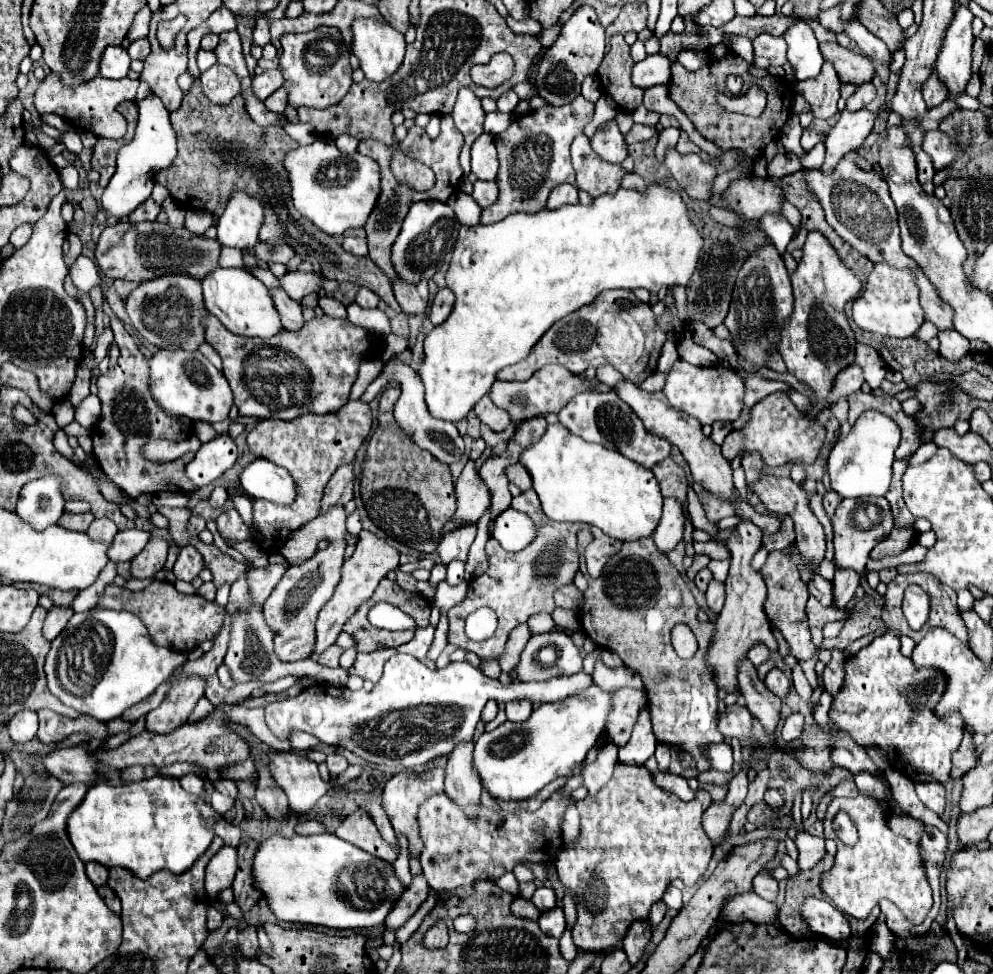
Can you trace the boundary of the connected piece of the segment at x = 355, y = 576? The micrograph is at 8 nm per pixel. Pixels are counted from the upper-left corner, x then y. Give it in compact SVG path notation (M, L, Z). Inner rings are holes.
M360 531L358 539L360 541L356 545L354 555L350 559L346 559L344 565L342 565L342 579L336 585L336 591L334 591L332 599L318 613L318 619L316 619L316 653L322 653L324 649L328 649L336 641L336 637L340 635L344 623L360 609L360 603L364 603L372 597L372 593L376 591L380 579L384 579L388 571L398 567L400 553L394 547L386 545L382 539L378 539L370 531Z

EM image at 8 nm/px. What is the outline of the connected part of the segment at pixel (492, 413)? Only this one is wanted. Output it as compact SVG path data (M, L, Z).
M484 395L484 397L474 405L474 411L476 411L478 419L480 419L482 423L486 423L494 433L504 431L504 429L510 425L510 423L508 423L508 415L504 415L504 411L496 409L488 395Z

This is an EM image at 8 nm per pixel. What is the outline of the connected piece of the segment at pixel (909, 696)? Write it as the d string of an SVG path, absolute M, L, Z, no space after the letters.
M892 631L884 633L882 637L874 637L874 641L860 649L854 657L846 659L844 663L844 685L832 699L830 707L830 725L834 729L846 731L860 747L880 749L886 753L890 767L908 775L914 783L922 781L950 781L950 767L952 767L952 751L960 745L964 735L964 723L958 713L952 717L940 719L936 717L934 709L940 701L948 681L946 675L936 667L916 667L912 659L900 653L900 637Z

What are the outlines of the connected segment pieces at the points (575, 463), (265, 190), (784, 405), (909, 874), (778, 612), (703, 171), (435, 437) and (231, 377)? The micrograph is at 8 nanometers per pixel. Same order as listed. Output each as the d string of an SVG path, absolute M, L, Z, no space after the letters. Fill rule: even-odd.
M562 423L548 425L542 439L522 451L520 463L532 475L542 511L552 521L594 525L622 543L650 537L660 521L664 497L654 473L618 451L586 443Z
M200 79L194 81L194 87L186 93L180 109L172 111L170 119L178 135L178 157L168 171L156 173L156 183L164 185L178 203L190 203L190 207L210 211L216 225L232 191L240 189L252 197L258 195L266 207L262 241L282 237L296 249L296 253L314 257L326 279L352 281L360 287L366 287L378 293L382 301L386 301L396 313L402 313L394 299L388 277L372 263L370 257L354 257L346 253L330 235L320 231L312 221L302 219L302 215L294 209L290 197L290 179L282 163L286 153L296 149L298 143L282 127L256 125L246 113L242 95L236 95L228 105L214 105L202 93Z
M772 393L754 405L752 417L742 431L732 431L726 437L726 441L722 443L722 451L728 461L732 461L738 451L760 451L764 463L770 467L778 467L792 461L810 463L818 457L818 451L824 445L824 435L826 429L816 419L810 419L800 413L790 401L788 393Z
M858 795L854 799L834 799L828 807L824 819L824 835L836 841L834 865L828 873L820 877L820 889L830 901L850 917L864 919L872 907L878 905L880 899L890 899L900 907L900 911L914 923L922 923L932 907L932 891L926 881L926 873L922 867L922 859L918 853L918 845L906 843L904 837L896 837L888 825L882 807L878 805L874 795ZM838 811L846 811L856 825L860 839L854 847L844 845L834 829L832 821Z
M788 545L782 551L770 551L768 559L764 563L764 567L760 569L760 575L768 587L768 597L764 603L764 611L768 615L768 619L782 631L782 635L786 637L786 641L790 643L792 655L798 661L808 661L810 657L814 657L816 647L810 639L810 629L808 629L808 615L806 615L806 601L808 601L808 587L802 583L798 569L794 567L790 555L792 555L794 545Z
M676 147L666 149L664 165L672 173L672 177L678 181L678 185L688 193L692 199L708 201L712 181L716 177L716 169L702 161L696 153L678 153Z
M390 359L388 363L384 363L382 375L362 393L360 399L362 399L364 403L370 403L372 397L376 397L378 391L384 389L386 383L392 381L392 379L398 381L398 385L400 385L400 389L402 389L402 395L400 395L400 399L396 401L396 407L394 407L394 419L396 419L396 423L400 425L400 429L402 429L418 447L430 451L430 453L432 453L436 459L440 459L442 463L448 463L448 465L456 463L456 461L462 457L462 453L464 453L464 441L462 441L462 437L460 437L460 433L458 433L458 429L456 429L454 423L442 421L442 419L434 419L434 417L428 413L428 407L426 407L426 403L424 403L424 385L422 385L420 377L418 377L418 373L416 373L414 369L410 369L408 365L404 365L404 363L396 361L396 359Z
M208 315L206 319L206 341L216 349L224 363L224 375L230 381L234 393L234 405L240 409L240 415L258 417L258 419L296 419L306 413L326 415L338 411L350 395L350 389L358 377L358 365L364 359L378 359L380 341L370 331L352 325L350 321L332 319L332 317L316 317L308 321L302 331L282 331L272 339L250 339L232 335L222 323Z

